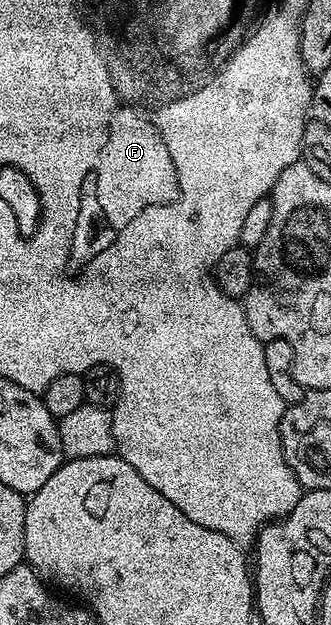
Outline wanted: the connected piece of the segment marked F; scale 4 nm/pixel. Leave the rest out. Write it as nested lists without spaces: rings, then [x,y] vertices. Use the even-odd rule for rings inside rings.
[[[134,105],[124,106],[115,114],[108,133],[100,145],[96,171],[93,183],[97,190],[97,202],[101,207],[102,216],[116,232],[125,230],[132,224],[133,219],[144,212],[161,210],[162,208],[174,207],[180,201],[183,193],[180,176],[177,174],[178,167],[174,165],[175,156],[169,154],[164,142],[162,129],[158,123],[151,119],[150,115],[143,113]]]

